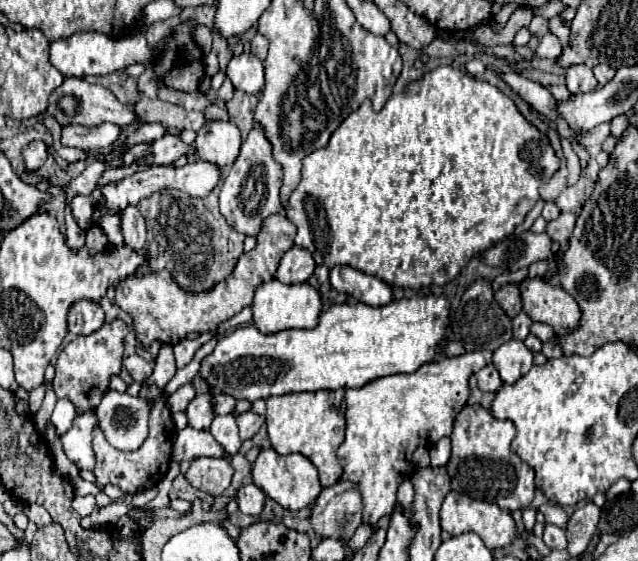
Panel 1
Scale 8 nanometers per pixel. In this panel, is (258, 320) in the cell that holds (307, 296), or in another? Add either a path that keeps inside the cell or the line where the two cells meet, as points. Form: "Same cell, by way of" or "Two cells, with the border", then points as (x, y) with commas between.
Same cell, by way of (282, 306)

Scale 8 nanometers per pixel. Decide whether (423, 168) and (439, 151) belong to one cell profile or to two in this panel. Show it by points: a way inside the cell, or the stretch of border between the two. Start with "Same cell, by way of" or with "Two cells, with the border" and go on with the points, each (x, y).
Same cell, by way of (436, 167)

